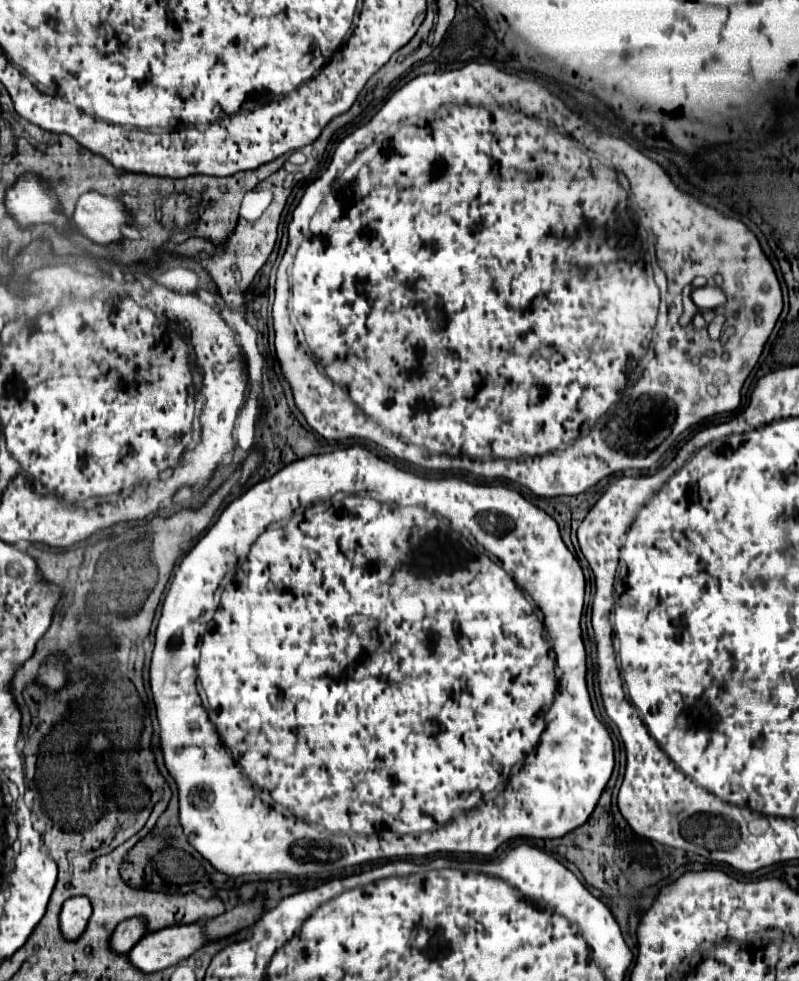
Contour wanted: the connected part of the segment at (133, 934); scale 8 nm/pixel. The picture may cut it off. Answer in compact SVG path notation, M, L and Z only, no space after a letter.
M131 917L125 919L117 925L117 929L113 931L111 937L111 947L117 953L127 953L129 949L133 949L133 945L137 945L137 941L143 937L143 933L147 933L149 929L145 927L145 917Z

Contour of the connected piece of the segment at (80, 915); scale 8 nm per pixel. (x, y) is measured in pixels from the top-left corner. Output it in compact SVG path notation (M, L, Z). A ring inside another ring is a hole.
M77 895L73 899L67 899L61 909L61 931L65 939L69 941L73 941L73 937L77 939L85 931L89 917L91 917L89 897Z

